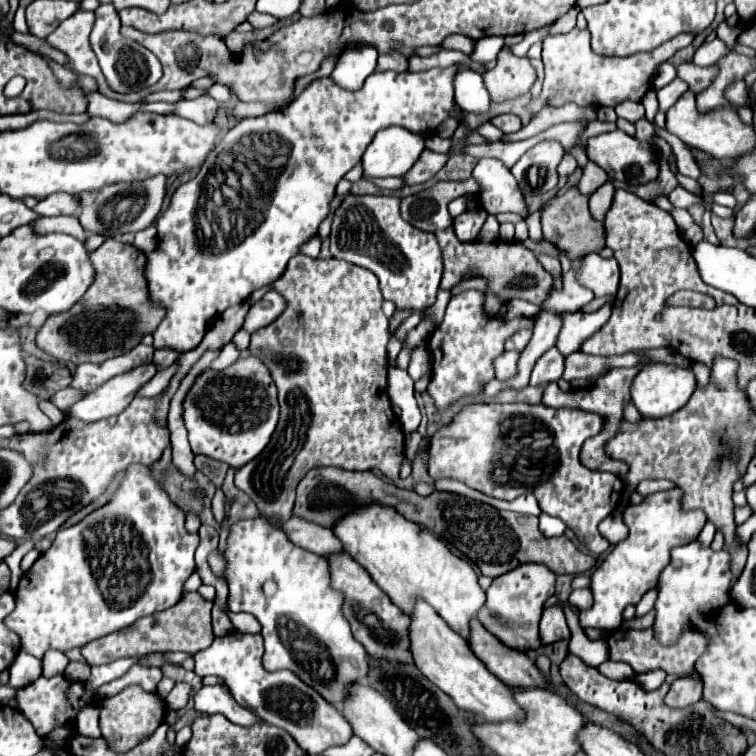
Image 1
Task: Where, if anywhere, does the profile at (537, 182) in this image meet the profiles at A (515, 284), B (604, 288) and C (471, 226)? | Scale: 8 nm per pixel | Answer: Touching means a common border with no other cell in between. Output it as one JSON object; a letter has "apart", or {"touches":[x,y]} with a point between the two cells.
{"A":"apart","B":"apart","C":"apart"}

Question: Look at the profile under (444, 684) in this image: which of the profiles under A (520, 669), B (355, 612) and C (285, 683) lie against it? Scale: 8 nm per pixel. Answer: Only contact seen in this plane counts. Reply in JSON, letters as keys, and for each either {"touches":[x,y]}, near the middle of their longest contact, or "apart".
{"A":{"touches":[487,667]},"B":{"touches":[408,640]},"C":"apart"}

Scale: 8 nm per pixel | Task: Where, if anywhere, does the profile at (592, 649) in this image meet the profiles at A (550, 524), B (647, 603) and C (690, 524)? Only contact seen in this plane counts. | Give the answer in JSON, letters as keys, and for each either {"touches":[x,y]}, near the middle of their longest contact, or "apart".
{"A":"apart","B":"apart","C":{"touches":[579,623]}}

